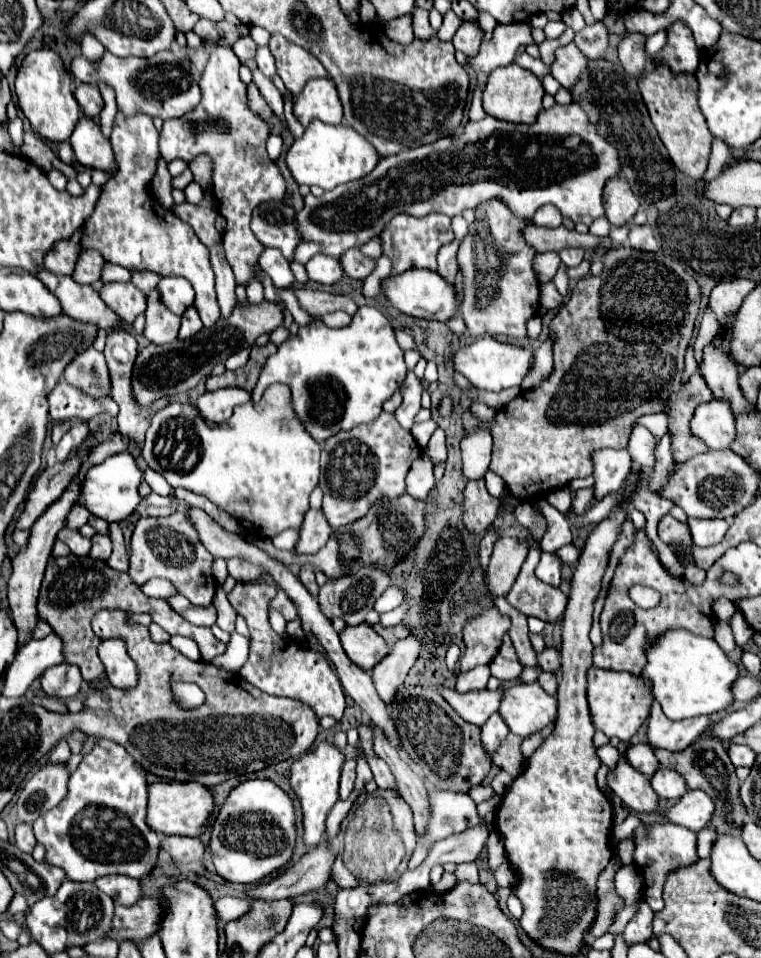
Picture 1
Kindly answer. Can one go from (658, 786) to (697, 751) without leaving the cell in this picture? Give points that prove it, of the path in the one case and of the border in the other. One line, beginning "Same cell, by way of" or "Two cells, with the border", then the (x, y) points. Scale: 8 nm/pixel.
Two cells, with the border (659, 765), (675, 770), (680, 774), (685, 780), (687, 789)

